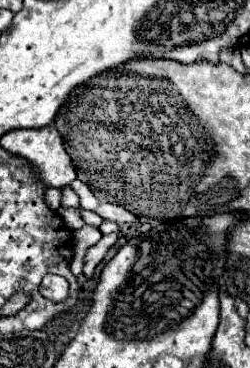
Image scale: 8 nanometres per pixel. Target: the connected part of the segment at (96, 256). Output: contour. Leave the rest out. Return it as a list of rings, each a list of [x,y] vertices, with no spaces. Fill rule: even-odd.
[[[111,233],[111,235],[103,235],[93,247],[89,247],[87,249],[87,253],[85,253],[85,277],[87,279],[91,279],[93,277],[93,273],[95,273],[95,267],[103,261],[103,257],[107,255],[107,251],[109,251],[109,247],[115,243],[119,239],[119,235],[117,233]]]

